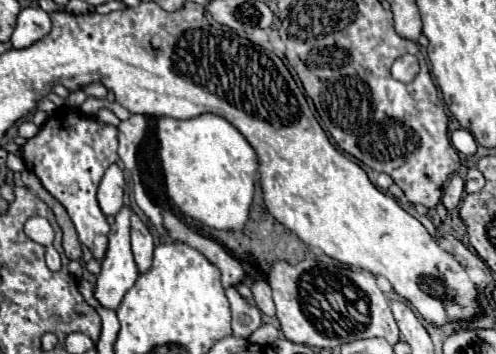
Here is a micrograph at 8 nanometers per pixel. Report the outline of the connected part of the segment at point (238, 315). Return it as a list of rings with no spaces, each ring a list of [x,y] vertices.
[[[227,288],[227,298],[231,302],[231,314],[233,314],[233,336],[249,338],[261,326],[259,308],[243,300],[235,288]]]

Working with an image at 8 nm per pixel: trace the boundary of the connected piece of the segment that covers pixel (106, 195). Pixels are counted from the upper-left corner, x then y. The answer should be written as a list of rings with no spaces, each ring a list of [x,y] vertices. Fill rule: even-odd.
[[[111,164],[105,170],[97,190],[97,202],[105,216],[115,216],[115,212],[123,206],[123,184],[123,170],[117,164]]]

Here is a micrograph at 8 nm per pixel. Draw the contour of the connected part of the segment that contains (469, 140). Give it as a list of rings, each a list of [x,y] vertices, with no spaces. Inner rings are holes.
[[[462,128],[455,130],[451,134],[451,142],[457,151],[467,152],[467,154],[472,154],[472,149],[474,149],[474,146],[477,146],[472,134]]]

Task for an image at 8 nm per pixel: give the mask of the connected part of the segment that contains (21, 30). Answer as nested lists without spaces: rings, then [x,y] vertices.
[[[23,8],[11,37],[13,48],[29,48],[51,30],[49,14],[41,8]]]

